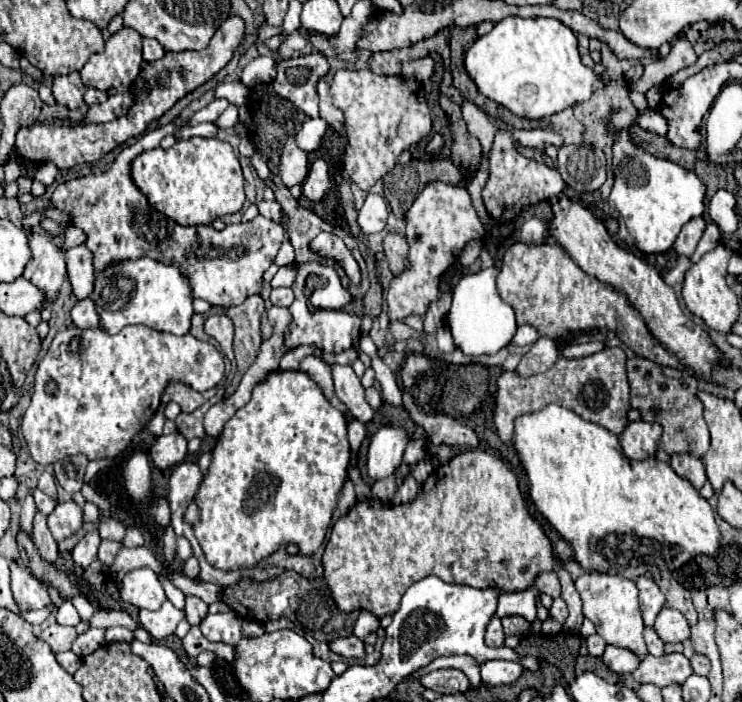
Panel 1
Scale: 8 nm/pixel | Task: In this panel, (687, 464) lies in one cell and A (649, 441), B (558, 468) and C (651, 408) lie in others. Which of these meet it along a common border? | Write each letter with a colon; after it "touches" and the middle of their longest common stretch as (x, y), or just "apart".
A: apart
B: touches (681, 476)
C: touches (686, 452)

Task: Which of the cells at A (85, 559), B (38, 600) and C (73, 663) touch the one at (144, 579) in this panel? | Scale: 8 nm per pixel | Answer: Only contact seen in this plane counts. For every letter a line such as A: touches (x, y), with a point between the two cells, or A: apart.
A: apart
B: apart
C: apart

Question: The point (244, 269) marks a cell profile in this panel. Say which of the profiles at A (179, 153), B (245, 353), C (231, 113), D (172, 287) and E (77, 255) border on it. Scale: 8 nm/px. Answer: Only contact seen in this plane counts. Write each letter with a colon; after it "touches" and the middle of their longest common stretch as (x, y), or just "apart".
A: touches (138, 188)
B: touches (241, 301)
C: touches (221, 113)
D: touches (157, 260)
E: touches (92, 256)

